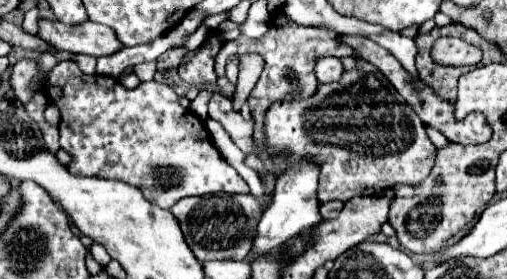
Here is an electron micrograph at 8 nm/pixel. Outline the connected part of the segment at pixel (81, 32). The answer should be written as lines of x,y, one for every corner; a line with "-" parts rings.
38,20
38,36
58,50
68,50
74,54
90,56
108,56
122,48
114,32
102,24
82,22
82,24
64,24
60,20

